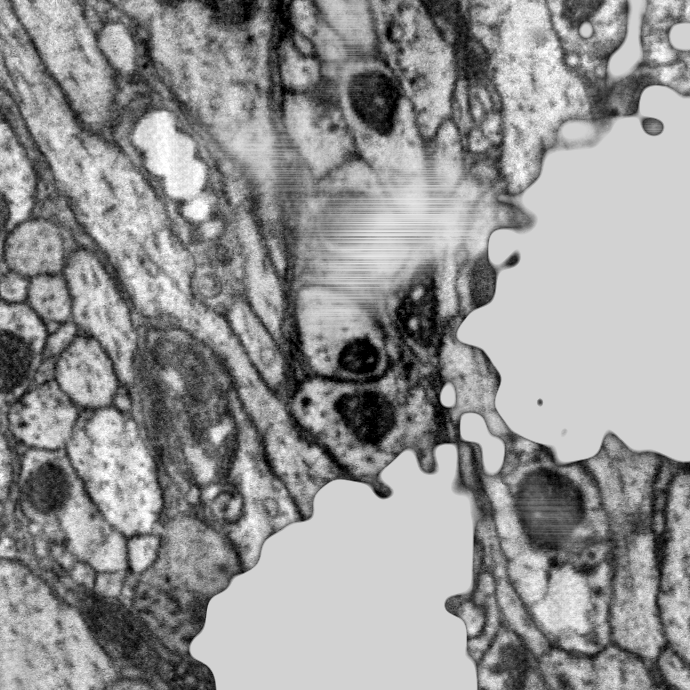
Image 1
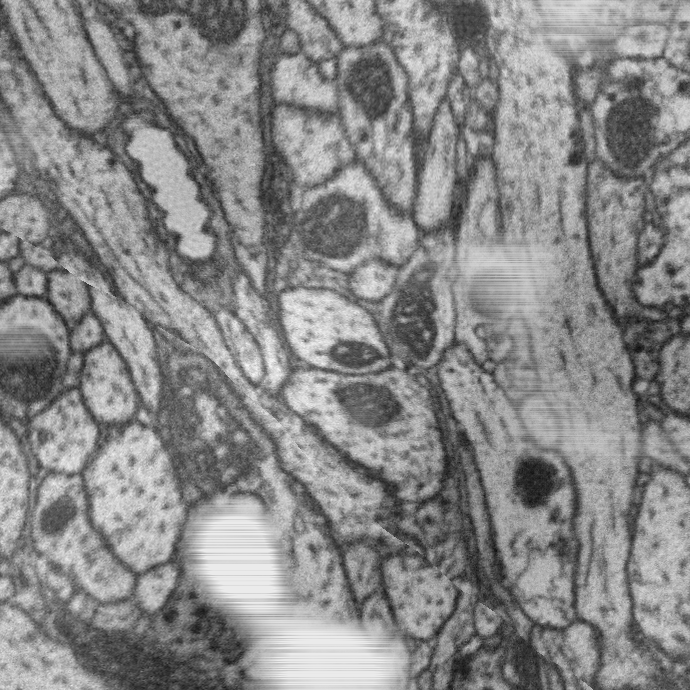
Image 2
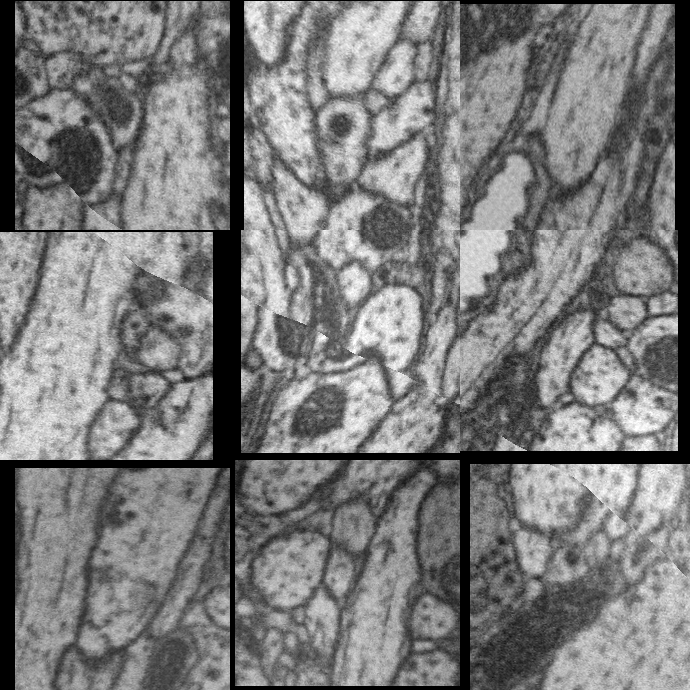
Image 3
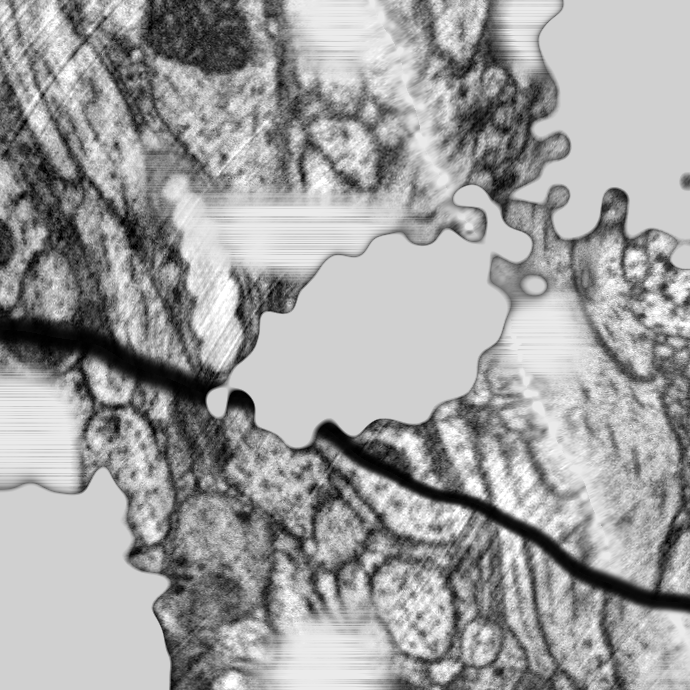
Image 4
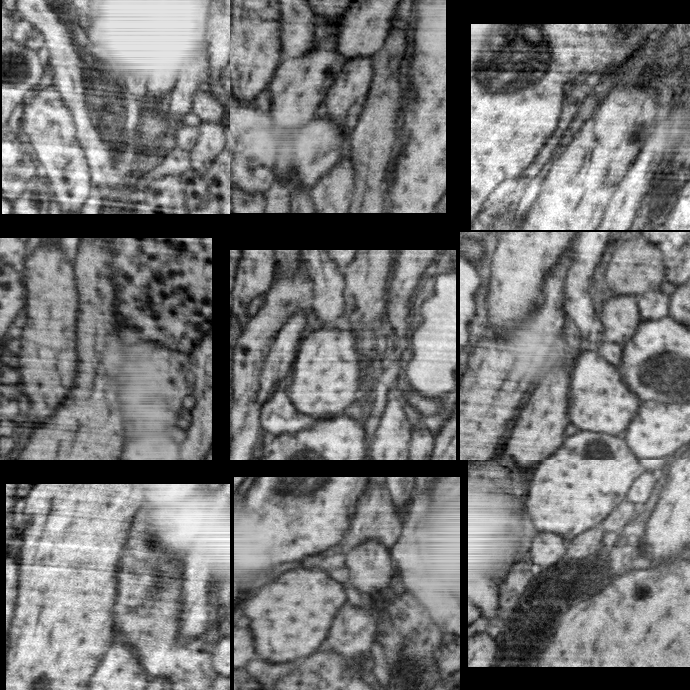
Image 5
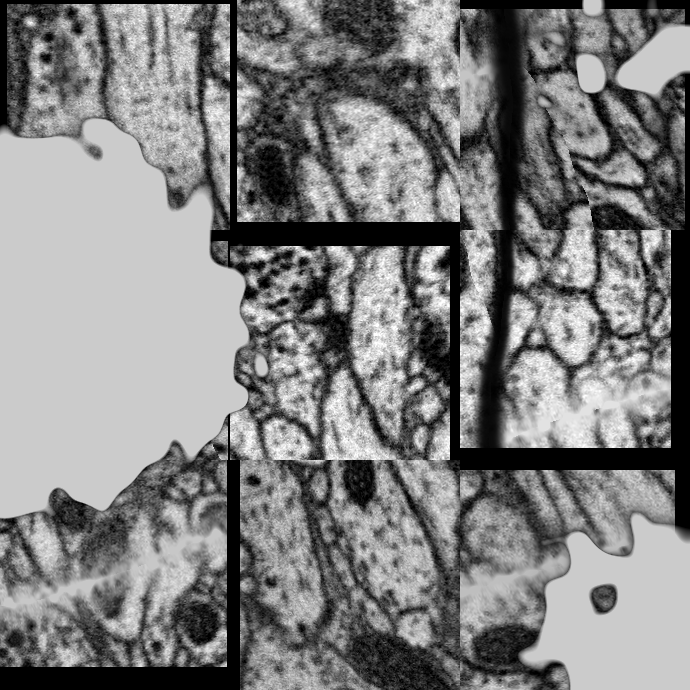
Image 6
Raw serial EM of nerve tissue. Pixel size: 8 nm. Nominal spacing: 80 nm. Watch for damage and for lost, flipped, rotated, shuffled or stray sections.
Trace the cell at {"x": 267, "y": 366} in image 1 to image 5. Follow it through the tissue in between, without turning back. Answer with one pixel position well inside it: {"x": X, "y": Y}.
{"x": 411, "y": 551}

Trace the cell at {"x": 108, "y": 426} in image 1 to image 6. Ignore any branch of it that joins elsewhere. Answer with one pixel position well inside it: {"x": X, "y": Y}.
{"x": 373, "y": 522}

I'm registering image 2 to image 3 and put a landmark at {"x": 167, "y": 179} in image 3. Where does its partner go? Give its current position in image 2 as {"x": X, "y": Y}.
{"x": 547, "y": 154}

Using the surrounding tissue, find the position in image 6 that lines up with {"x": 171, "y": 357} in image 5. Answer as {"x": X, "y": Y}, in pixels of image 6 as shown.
{"x": 258, "y": 335}

